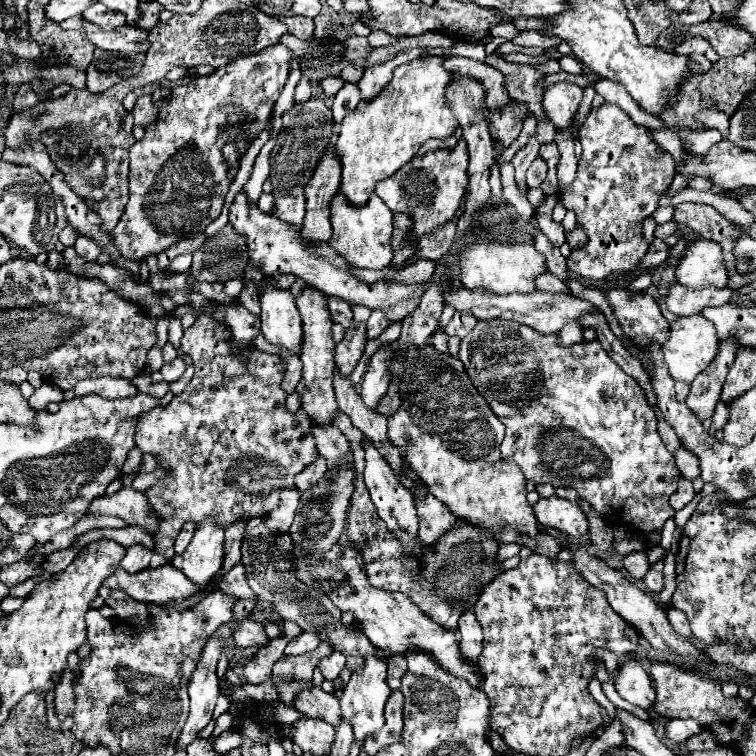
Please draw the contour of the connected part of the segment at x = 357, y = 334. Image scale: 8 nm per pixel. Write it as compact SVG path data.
M352 322L352 326L346 330L346 338L340 344L336 344L334 360L340 376L348 378L352 374L364 352L364 344L366 344L366 326Z

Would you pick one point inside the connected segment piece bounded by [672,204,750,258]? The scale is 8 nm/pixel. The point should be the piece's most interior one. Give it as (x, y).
(704, 220)

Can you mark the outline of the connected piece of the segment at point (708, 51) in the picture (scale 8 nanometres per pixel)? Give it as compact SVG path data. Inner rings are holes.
M690 38L690 40L686 40L686 42L682 42L676 50L674 50L676 54L680 54L680 56L688 56L688 54L694 54L694 52L698 52L698 54L704 54L710 62L718 62L720 60L720 56L716 54L716 50L710 46L710 42L706 42L704 38Z

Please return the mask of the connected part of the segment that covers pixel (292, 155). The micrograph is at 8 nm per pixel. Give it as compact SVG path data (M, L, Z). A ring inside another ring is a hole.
M312 98L306 104L296 104L282 118L284 128L278 136L276 148L272 150L272 174L270 174L272 196L274 196L272 216L296 228L302 226L302 218L304 218L304 202L306 202L304 184L308 184L322 152L330 146L332 124L334 120L332 120L330 108L326 108L324 100L318 100L318 98Z

